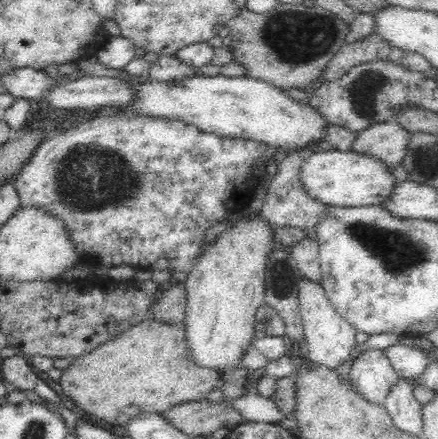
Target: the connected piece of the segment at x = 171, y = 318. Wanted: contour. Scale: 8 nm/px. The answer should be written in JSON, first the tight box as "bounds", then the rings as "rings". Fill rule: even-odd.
{"bounds":[152,284,186,324],"rings":[[[176,284],[165,290],[161,298],[153,304],[152,317],[168,324],[177,324],[185,317],[186,306],[185,284]]]}

